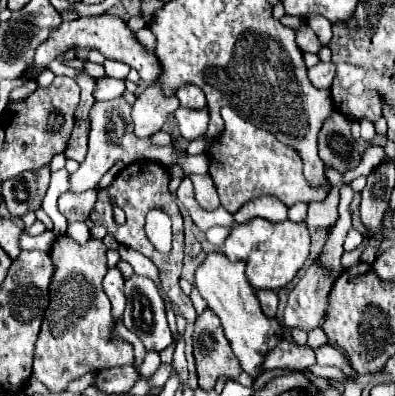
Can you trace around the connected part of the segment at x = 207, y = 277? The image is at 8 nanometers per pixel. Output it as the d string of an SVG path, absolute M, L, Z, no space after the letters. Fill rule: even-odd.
M220 251L208 253L194 273L194 287L206 299L208 307L220 317L226 339L230 341L242 369L250 375L256 375L264 355L280 341L282 327L276 319L268 319L262 313L256 291L252 285L248 285L248 279L244 275L244 261L228 261L228 257L224 257Z

